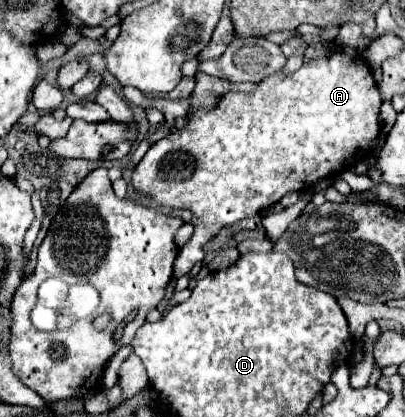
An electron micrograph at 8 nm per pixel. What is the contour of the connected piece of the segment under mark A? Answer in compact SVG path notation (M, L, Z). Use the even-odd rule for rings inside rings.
M335 51L303 65L293 75L277 71L265 77L255 91L223 95L209 111L197 111L189 125L171 131L167 137L151 145L131 175L131 185L137 193L155 201L161 207L189 209L193 213L193 237L179 249L173 265L173 277L179 279L193 271L203 259L203 245L223 227L229 227L245 217L253 217L275 205L289 191L305 191L319 179L339 175L349 163L371 151L373 137L379 135L381 97L371 69L361 57L349 57Z

